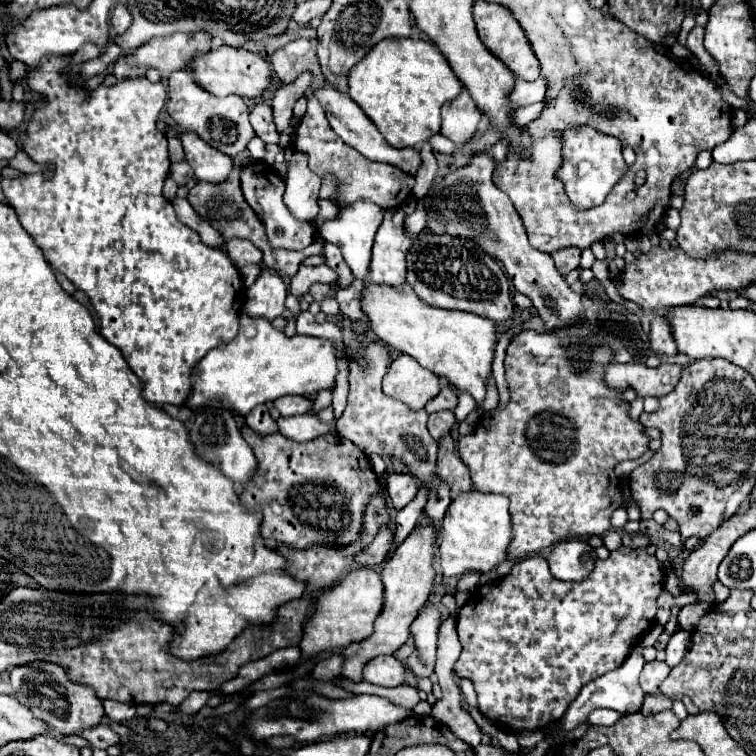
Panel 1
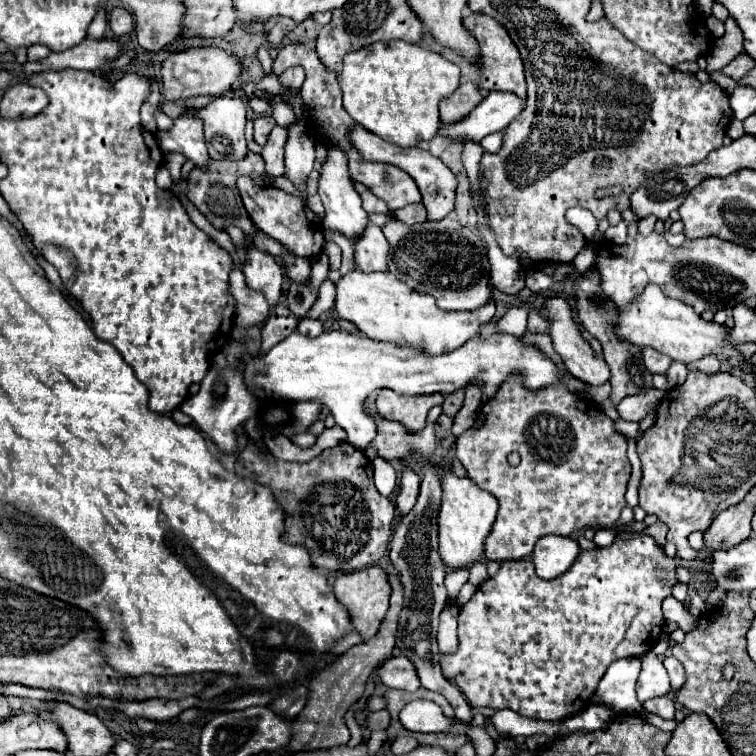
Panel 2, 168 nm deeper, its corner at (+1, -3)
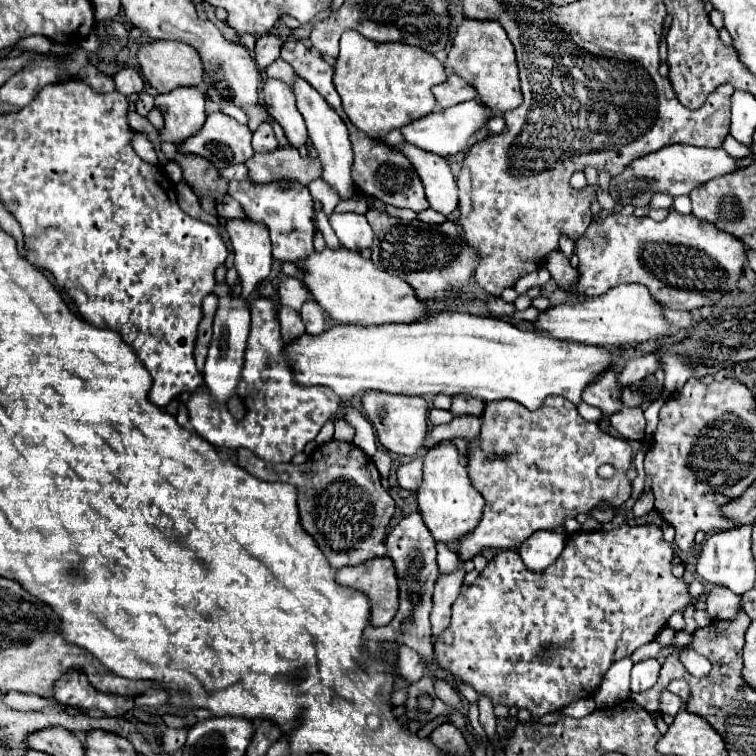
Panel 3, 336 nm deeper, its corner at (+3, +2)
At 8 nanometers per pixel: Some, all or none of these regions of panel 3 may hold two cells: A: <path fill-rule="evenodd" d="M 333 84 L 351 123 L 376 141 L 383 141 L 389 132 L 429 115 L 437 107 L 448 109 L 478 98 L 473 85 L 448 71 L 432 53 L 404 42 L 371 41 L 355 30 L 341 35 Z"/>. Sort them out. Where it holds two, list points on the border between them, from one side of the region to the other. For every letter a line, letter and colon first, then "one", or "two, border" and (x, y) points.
A: two, border (449, 71), (445, 80), (436, 83), (431, 88), (437, 106)

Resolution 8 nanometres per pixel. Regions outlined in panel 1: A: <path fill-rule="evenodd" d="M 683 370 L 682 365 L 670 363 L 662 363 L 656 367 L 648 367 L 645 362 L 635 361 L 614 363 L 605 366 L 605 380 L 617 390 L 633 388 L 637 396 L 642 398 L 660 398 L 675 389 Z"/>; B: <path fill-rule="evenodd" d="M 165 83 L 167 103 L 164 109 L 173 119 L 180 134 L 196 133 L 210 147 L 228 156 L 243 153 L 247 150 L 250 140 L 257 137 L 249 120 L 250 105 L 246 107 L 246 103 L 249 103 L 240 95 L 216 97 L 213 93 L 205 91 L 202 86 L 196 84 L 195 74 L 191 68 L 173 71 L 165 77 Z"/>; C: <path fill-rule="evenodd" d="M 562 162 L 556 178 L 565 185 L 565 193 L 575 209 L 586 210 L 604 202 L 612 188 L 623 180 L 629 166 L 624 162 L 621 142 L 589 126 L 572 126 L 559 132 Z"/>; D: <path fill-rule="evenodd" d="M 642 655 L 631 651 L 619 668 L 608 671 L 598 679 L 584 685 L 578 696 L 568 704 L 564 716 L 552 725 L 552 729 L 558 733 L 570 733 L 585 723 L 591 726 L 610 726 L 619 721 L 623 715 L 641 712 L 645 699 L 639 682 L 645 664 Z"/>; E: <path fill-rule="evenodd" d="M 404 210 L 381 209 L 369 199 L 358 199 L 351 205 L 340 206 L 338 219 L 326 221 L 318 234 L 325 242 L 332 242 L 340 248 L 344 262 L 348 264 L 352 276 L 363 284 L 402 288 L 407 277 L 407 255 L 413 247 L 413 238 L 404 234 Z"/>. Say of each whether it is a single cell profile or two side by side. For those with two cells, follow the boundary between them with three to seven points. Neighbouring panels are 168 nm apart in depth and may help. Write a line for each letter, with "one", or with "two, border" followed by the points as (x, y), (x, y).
A: one
B: one
C: one
D: two, border (623, 714), (613, 708), (602, 707), (594, 710), (587, 717), (587, 722)
E: two, border (385, 210), (373, 238), (368, 282)

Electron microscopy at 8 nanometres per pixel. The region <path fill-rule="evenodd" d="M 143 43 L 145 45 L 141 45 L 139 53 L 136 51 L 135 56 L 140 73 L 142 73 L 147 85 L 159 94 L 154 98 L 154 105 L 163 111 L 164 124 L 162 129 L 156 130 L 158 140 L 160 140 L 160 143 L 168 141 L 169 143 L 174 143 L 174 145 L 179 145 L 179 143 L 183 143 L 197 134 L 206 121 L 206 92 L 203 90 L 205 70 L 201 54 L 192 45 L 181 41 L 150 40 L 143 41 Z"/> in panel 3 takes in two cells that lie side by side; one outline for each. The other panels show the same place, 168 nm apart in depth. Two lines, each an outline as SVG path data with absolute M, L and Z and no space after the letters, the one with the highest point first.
M158 40L143 41L139 53L136 51L138 68L146 80L147 85L158 94L170 93L179 87L204 87L204 64L201 54L192 45L181 41Z
M179 87L170 93L159 94L155 98L154 105L163 111L164 124L162 129L156 130L160 143L174 143L179 145L193 137L201 130L206 121L206 92L198 87Z

